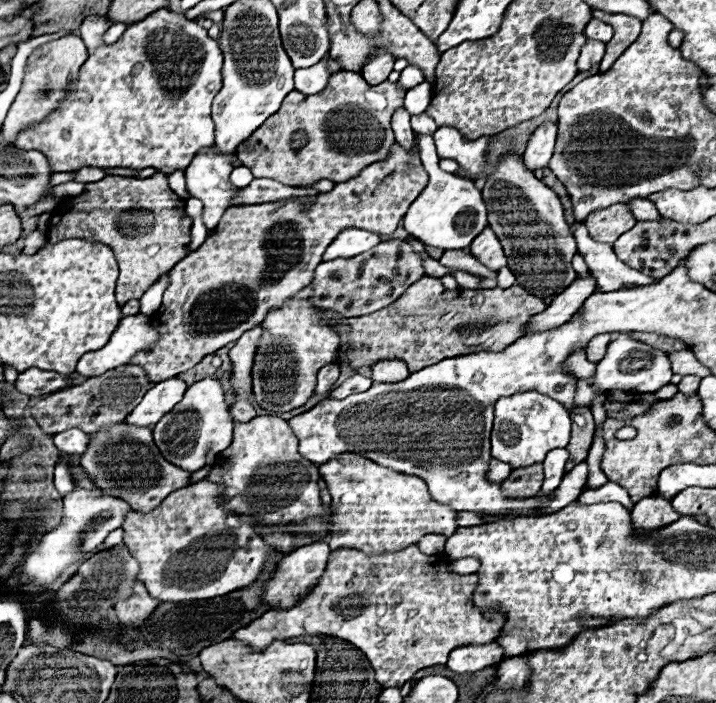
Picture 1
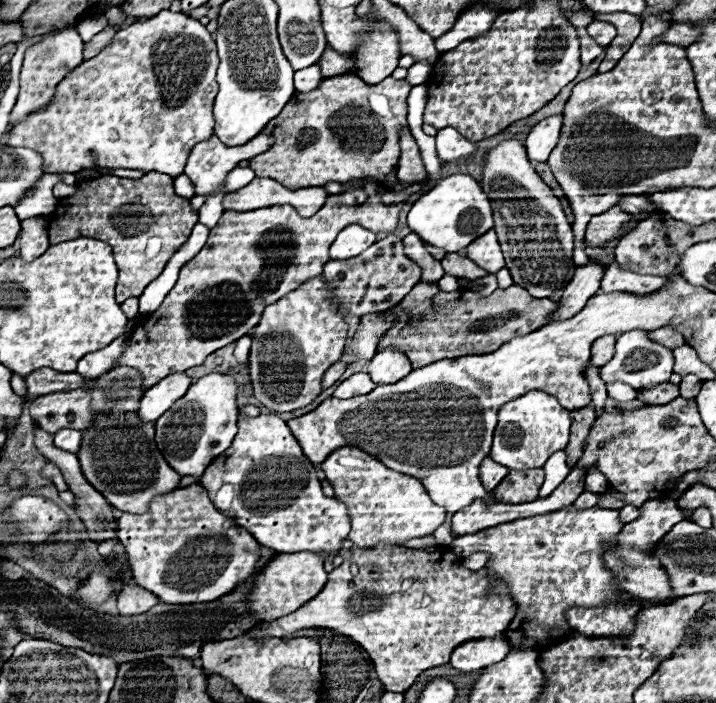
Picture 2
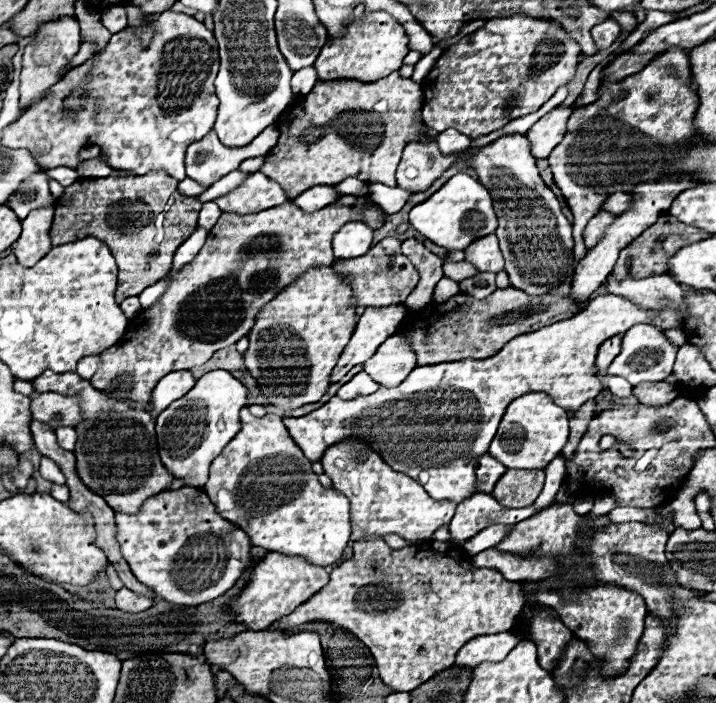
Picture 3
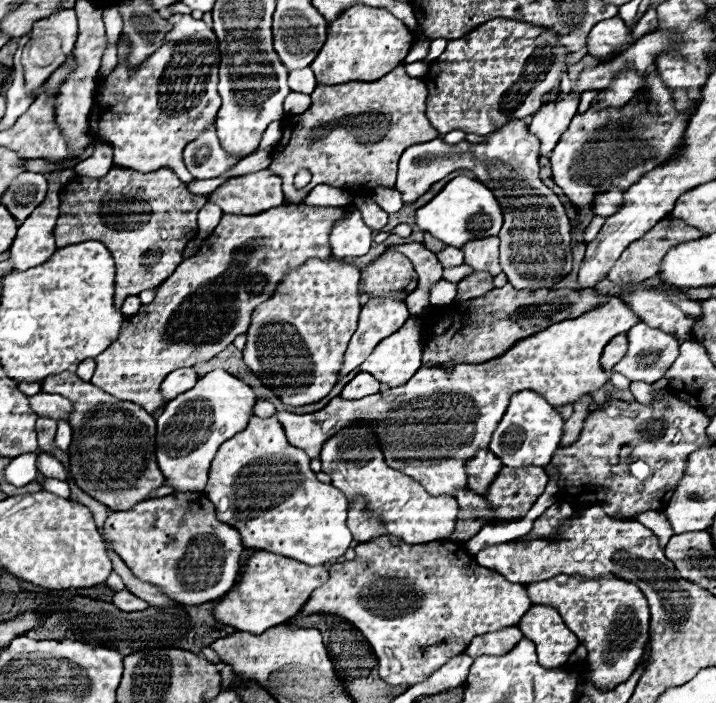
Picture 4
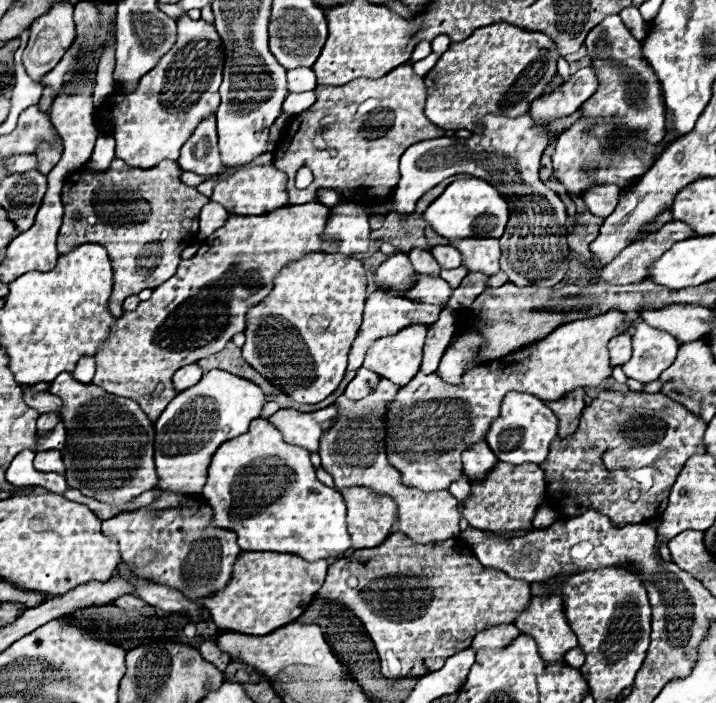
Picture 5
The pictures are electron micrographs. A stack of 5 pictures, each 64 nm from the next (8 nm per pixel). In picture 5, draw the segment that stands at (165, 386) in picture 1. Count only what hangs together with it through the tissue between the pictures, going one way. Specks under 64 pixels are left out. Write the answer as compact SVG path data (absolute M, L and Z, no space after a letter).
M188 364L188 366L174 372L172 386L174 386L176 392L182 392L184 388L194 386L200 380L200 376L202 376L202 370L198 368L198 364Z

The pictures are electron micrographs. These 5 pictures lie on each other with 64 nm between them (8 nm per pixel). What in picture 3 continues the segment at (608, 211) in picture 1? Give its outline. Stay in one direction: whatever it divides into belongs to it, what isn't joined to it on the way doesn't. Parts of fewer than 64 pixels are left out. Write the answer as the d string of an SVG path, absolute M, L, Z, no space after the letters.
M598 212L586 226L584 230L584 242L588 248L592 248L596 242L600 242L600 238L604 236L604 232L608 230L608 226L616 220L614 214L610 212Z

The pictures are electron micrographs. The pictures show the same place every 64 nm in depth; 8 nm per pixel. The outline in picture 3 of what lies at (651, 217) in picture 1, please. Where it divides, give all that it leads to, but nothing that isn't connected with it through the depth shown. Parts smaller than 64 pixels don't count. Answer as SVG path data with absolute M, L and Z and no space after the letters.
M612 194L610 198L608 198L608 204L604 204L604 210L606 212L612 212L612 214L622 214L622 212L626 212L626 210L630 210L632 208L632 196L630 194Z

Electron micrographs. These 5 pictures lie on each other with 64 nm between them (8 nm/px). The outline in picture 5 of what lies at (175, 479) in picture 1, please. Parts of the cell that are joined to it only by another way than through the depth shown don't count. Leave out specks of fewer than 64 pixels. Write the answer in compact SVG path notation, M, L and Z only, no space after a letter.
M62 372L60 376L56 376L50 382L48 392L58 394L64 400L60 416L68 430L68 448L64 448L64 464L70 488L76 488L84 496L96 498L98 502L106 502L110 506L128 504L142 492L156 488L158 474L154 468L154 422L134 400L108 394L94 384L80 384L74 380L72 372Z

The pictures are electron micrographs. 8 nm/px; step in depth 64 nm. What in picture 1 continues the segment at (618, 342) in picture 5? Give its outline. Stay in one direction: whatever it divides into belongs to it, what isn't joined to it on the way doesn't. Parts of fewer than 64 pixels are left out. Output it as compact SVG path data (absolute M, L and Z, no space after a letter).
M598 334L596 338L592 338L588 342L588 348L586 348L586 356L590 362L596 362L596 360L602 360L604 358L604 352L606 352L606 346L612 342L612 336L610 334Z

